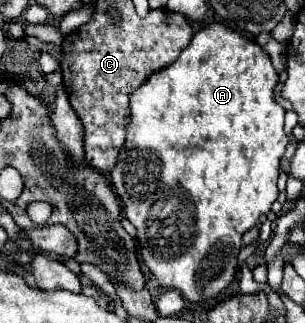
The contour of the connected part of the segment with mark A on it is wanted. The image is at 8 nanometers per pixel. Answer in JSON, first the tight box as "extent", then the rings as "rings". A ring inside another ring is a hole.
{"extent":[110,24,288,304],"rings":[[[206,24],[194,34],[190,46],[182,50],[182,54],[174,64],[170,64],[166,70],[152,74],[130,96],[130,122],[126,126],[126,142],[120,148],[116,166],[110,170],[110,184],[114,186],[114,192],[118,194],[118,200],[124,206],[124,216],[136,228],[136,240],[140,248],[138,254],[146,262],[148,270],[156,276],[162,288],[178,290],[190,304],[206,304],[208,300],[218,298],[236,280],[238,252],[242,248],[244,232],[256,226],[260,216],[268,214],[272,202],[276,202],[278,198],[278,186],[276,186],[280,176],[278,164],[280,158],[284,156],[288,138],[284,134],[284,108],[272,96],[276,82],[278,82],[278,74],[270,62],[270,56],[256,42],[250,42],[242,34],[226,28],[224,24]]]}

